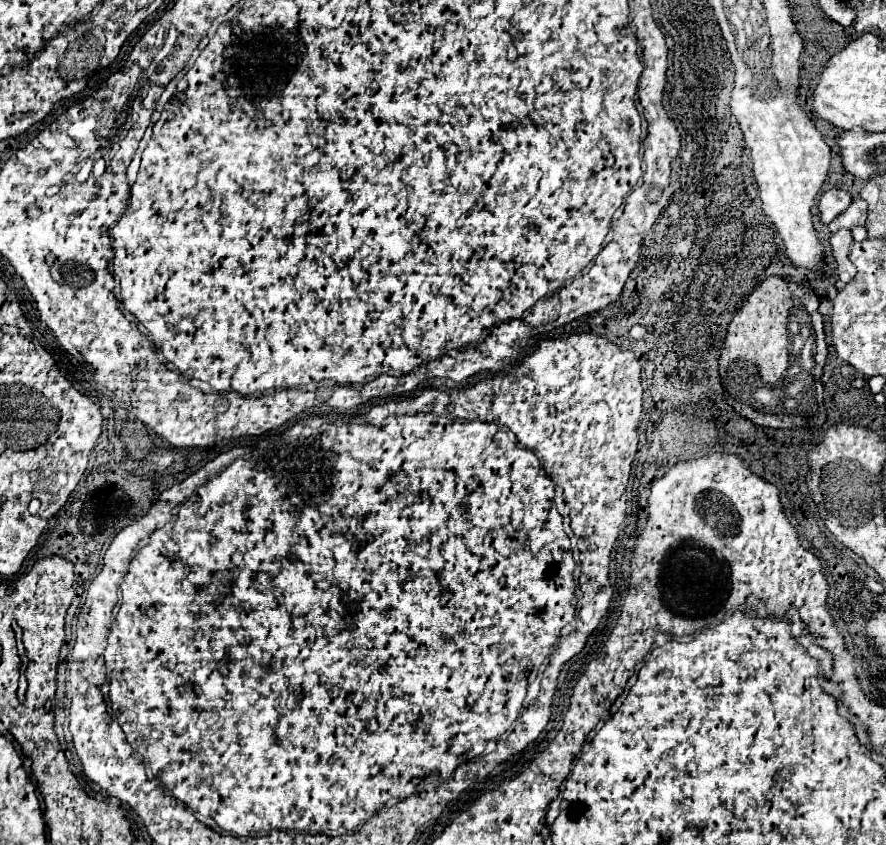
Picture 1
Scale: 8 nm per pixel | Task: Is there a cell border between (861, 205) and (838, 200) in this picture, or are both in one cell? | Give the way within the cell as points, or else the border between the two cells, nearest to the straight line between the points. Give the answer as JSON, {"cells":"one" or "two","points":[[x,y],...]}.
{"cells":"two","points":[[829,226],[830,223],[833,223],[840,215],[844,214],[844,211],[853,203],[853,198]]}

